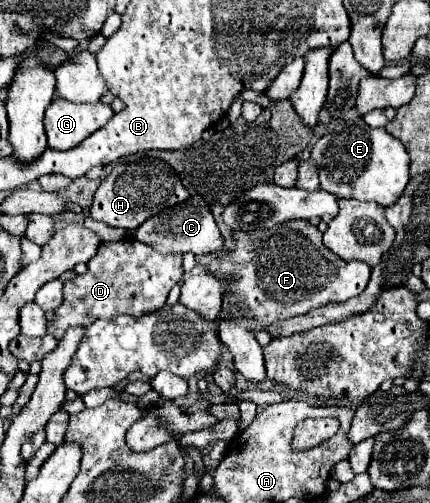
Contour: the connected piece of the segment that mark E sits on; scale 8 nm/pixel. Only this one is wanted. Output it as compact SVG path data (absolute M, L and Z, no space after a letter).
M356 119L350 125L340 125L340 129L342 131L334 131L332 141L326 143L332 147L318 147L318 141L312 147L310 159L318 167L320 189L336 195L338 199L374 201L382 207L394 205L400 193L404 193L406 177L410 177L410 157L404 145L384 129L370 129L362 119Z

